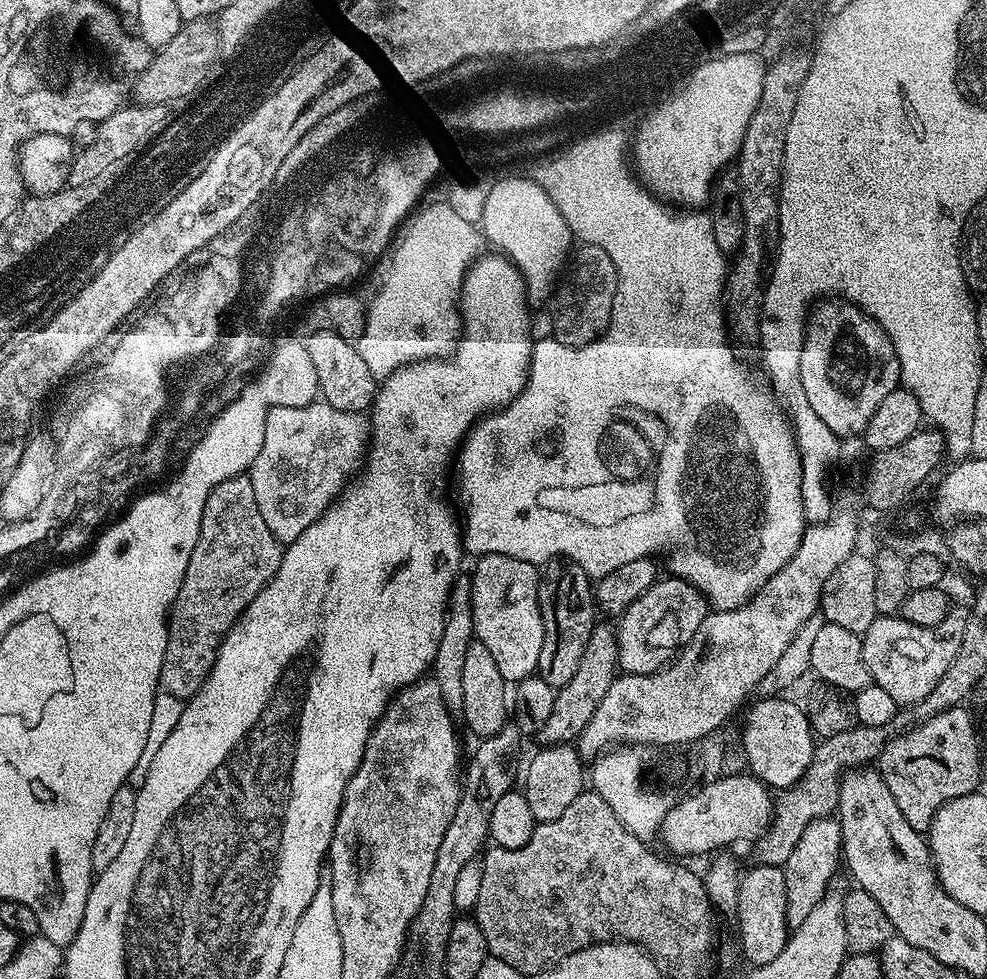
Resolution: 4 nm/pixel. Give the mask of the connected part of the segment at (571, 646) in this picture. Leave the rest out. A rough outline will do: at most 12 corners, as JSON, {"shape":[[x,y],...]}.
{"shape":[[571,562],[540,590],[538,675],[564,688],[598,623],[594,584]]}

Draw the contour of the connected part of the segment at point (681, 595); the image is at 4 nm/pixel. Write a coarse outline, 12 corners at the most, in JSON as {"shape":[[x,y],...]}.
{"shape":[[657,579],[619,617],[621,673],[667,668],[708,601]]}

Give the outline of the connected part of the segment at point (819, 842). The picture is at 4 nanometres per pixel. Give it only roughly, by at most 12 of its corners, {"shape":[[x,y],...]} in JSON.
{"shape":[[839,819],[806,826],[786,878],[789,929],[833,887],[843,851]]}

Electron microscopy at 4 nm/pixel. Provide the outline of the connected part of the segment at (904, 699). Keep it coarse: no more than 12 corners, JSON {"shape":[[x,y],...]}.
{"shape":[[877,615],[862,633],[872,683],[922,702],[962,646],[967,617],[938,626]]}

